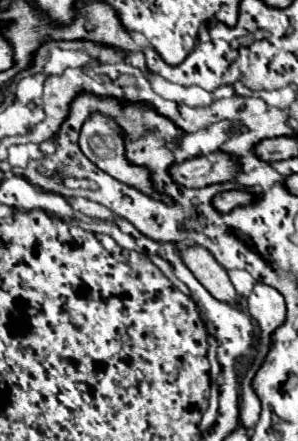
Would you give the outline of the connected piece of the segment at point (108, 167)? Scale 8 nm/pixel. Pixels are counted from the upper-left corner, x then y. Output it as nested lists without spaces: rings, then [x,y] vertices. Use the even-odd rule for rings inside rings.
[[[92,115],[92,117],[84,123],[84,127],[82,127],[82,131],[80,131],[80,149],[82,149],[82,153],[84,153],[94,165],[98,165],[102,171],[110,173],[110,175],[116,177],[118,181],[122,181],[122,183],[126,183],[126,185],[132,185],[132,187],[138,187],[142,193],[148,193],[148,195],[152,195],[152,197],[156,197],[156,199],[162,199],[164,203],[170,203],[170,197],[166,197],[166,195],[162,195],[162,193],[158,193],[158,191],[152,189],[150,171],[146,171],[146,167],[134,167],[134,165],[130,165],[130,163],[126,161],[126,157],[124,157],[122,133],[120,133],[118,125],[116,125],[112,119],[104,117],[104,115]]]

